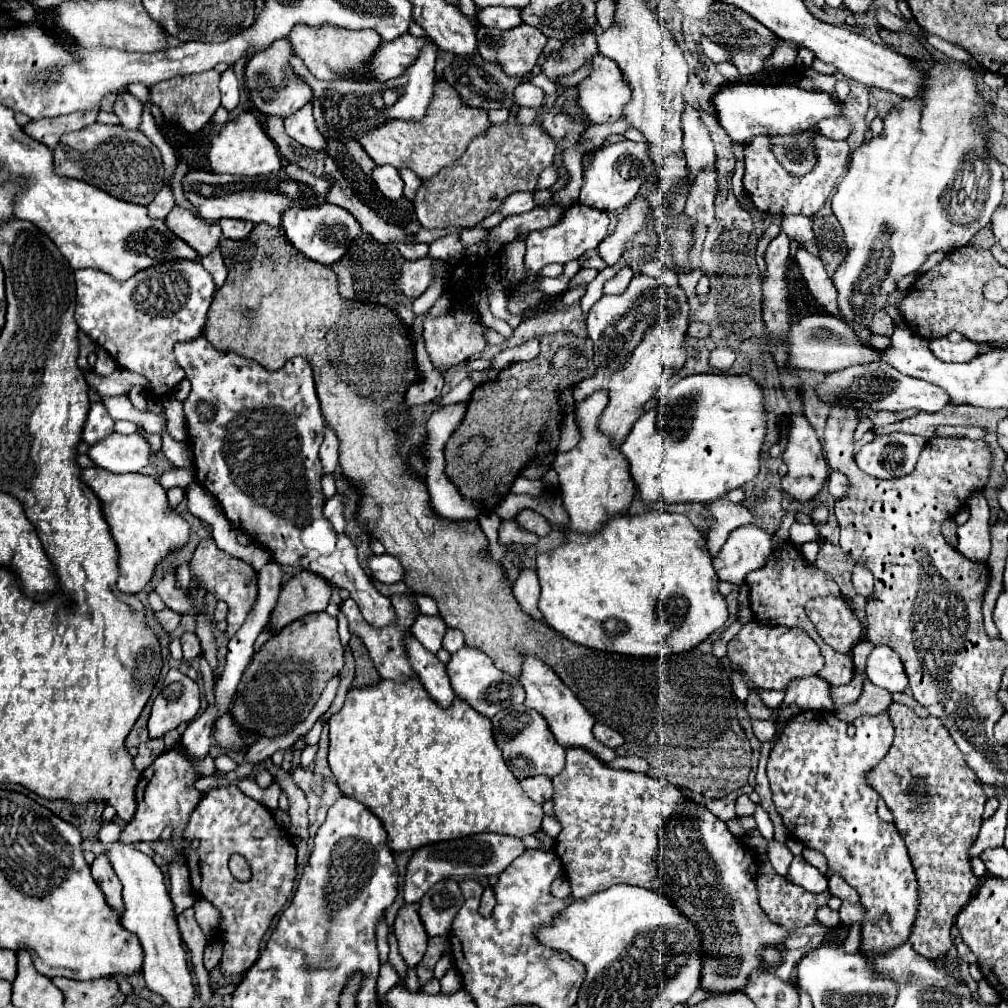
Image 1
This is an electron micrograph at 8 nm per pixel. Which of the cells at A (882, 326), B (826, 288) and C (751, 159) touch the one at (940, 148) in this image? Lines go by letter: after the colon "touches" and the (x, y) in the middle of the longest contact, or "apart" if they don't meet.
A: touches (873, 318)
B: touches (836, 296)
C: touches (846, 169)

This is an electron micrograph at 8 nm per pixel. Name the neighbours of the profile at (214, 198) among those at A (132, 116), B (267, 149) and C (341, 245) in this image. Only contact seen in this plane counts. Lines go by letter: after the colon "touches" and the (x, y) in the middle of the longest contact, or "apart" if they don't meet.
A: apart
B: touches (246, 176)
C: touches (300, 208)

